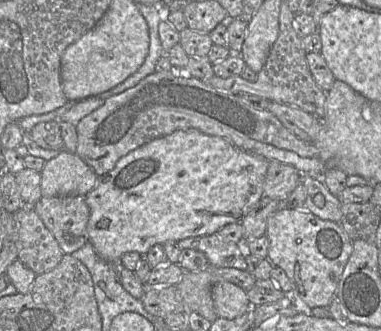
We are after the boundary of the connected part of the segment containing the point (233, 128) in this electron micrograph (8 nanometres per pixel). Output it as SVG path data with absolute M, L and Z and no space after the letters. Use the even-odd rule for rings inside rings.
M177 70L154 72L142 79L136 86L108 98L100 108L83 118L77 125L76 154L93 169L97 176L103 176L113 170L117 162L130 152L154 139L187 129L196 129L210 136L221 137L233 146L253 155L291 165L301 174L322 176L328 170L327 162L320 157L320 151L313 143L297 138L267 110L254 108L239 96L215 89Z

